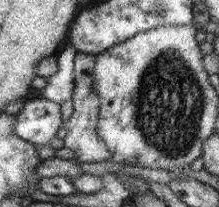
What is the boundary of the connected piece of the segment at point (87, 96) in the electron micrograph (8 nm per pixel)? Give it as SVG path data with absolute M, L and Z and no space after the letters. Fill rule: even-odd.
M78 52L74 58L74 91L72 94L73 114L62 124L64 147L75 152L71 159L79 162L103 162L112 158L112 152L106 147L98 133L98 116L100 98L96 95L92 83L92 72L95 66L96 55Z

